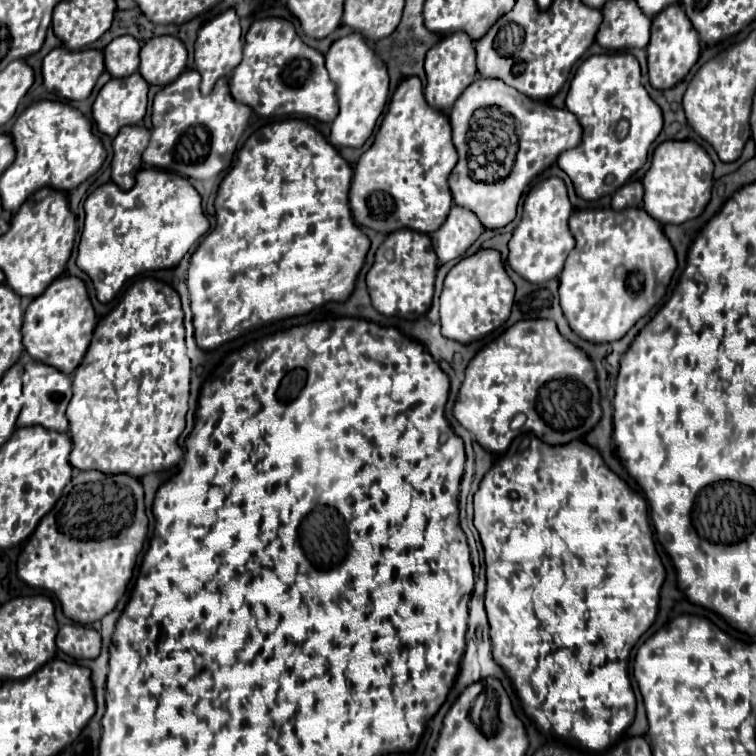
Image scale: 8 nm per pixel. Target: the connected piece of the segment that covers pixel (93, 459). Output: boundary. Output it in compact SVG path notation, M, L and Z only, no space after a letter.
M155 278L137 280L127 288L117 308L97 324L93 342L75 370L73 398L67 406L69 434L73 442L71 466L77 470L129 474L135 478L177 466L183 458L177 440L185 430L189 378L191 362L185 354L185 328L179 294Z

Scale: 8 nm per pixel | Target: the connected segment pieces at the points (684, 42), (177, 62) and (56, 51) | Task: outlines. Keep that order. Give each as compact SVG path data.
M671 4L663 12L659 12L659 16L653 18L651 42L647 46L647 54L649 54L649 82L653 88L659 90L673 88L677 82L681 82L687 76L691 66L697 62L699 36L691 20L687 20L687 14L683 12L681 4Z
M157 36L141 48L139 72L149 84L171 84L187 64L187 50L175 36Z
M59 46L59 48L53 48L43 58L43 84L49 92L57 92L65 100L85 100L91 94L91 90L103 70L105 70L103 52L99 52L99 50L71 52L65 46Z

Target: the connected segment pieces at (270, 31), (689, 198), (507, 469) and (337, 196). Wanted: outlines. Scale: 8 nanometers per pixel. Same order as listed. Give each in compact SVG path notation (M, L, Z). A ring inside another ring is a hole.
M285 18L255 20L245 36L243 60L231 80L231 96L253 108L259 116L307 116L319 122L333 122L339 114L335 84L325 70L325 58L309 48Z
M693 140L661 142L651 158L651 166L643 176L643 206L649 216L661 224L683 224L697 218L711 198L713 162L707 152Z
M521 432L521 434L515 436L515 440L513 440L511 446L507 448L507 452L499 458L499 462L497 462L497 464L495 464L485 476L483 476L481 486L479 486L479 490L475 492L473 504L475 504L473 524L475 524L477 532L479 532L479 536L481 536L481 544L483 544L483 548L485 548L485 568L487 568L485 608L487 608L489 626L491 626L491 642L493 642L493 658L495 658L495 662L497 662L497 664L509 674L509 678L513 680L513 684L515 684L515 680L517 680L517 694L519 694L519 698L521 698L521 702L523 702L523 710L525 710L527 716L531 716L531 718L537 722L537 726L539 726L541 730L551 730L551 732L555 732L555 734L559 734L559 736L563 736L563 738L575 738L575 740L579 740L585 748L595 750L595 752L603 752L605 748L609 748L609 746L617 740L617 736L623 734L623 730L625 730L625 728L633 722L633 718L635 718L635 694L633 694L633 690L631 690L631 682L629 682L629 674L627 674L629 654L631 654L631 648L633 648L633 646L637 644L637 640L641 638L641 634L653 624L653 620L655 620L655 616L657 616L659 590L661 590L661 584L663 584L663 580L665 580L665 570L663 570L663 564L661 564L661 560L659 560L659 556L657 556L655 542L653 542L653 532L651 532L651 526L649 526L647 500L645 500L641 494L629 490L629 486L625 484L625 480L621 480L615 472L611 472L611 470L605 466L605 462L603 462L603 458L601 458L601 454L597 452L597 448L585 444L583 440L573 440L571 444L551 446L551 444L543 444L543 440L539 440L539 438L533 436L531 432ZM511 490L517 490L517 500L511 500L511 498L509 498L509 492L511 492Z
M291 118L285 122L275 122L275 124L259 128L257 132L253 132L249 136L249 140L243 144L243 148L237 154L235 166L229 170L229 174L223 178L223 182L219 186L219 192L215 198L215 218L217 218L215 230L201 240L199 248L193 252L191 262L189 262L187 288L189 288L189 296L191 296L195 340L201 350L215 350L223 342L237 338L239 334L243 334L245 330L249 330L253 326L277 322L277 320L291 318L291 316L301 316L325 302L345 302L351 296L357 274L359 274L359 270L365 262L367 250L369 250L369 238L355 226L355 222L351 218L351 210L349 210L347 192L349 192L351 176L353 176L353 170L347 164L347 160L343 160L341 154L335 152L335 148L323 138L321 132L317 132L311 124L307 124L303 120Z

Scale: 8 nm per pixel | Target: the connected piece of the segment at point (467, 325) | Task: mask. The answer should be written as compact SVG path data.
M479 250L459 260L445 278L441 292L441 332L461 344L475 342L499 328L511 314L515 284L507 276L497 250Z

